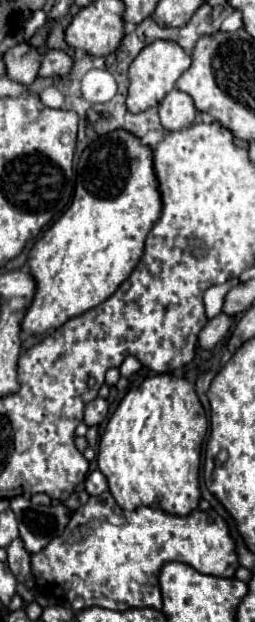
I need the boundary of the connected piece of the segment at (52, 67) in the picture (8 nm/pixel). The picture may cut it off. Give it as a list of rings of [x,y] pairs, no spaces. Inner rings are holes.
[[[47,51],[43,55],[41,67],[39,67],[39,77],[59,77],[59,75],[67,75],[71,69],[73,59],[63,53],[63,51]]]

